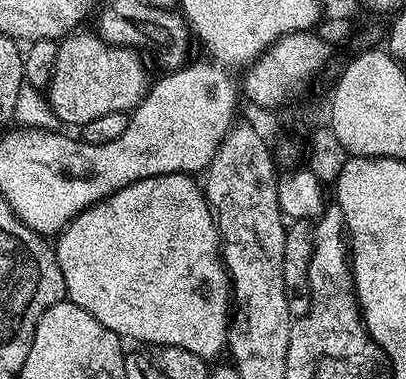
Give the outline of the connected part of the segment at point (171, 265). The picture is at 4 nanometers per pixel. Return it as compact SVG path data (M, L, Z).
M166 174L137 180L71 219L58 235L59 243L56 241L53 249L59 261L61 276L65 276L67 298L73 304L77 304L77 308L85 308L85 312L89 312L93 320L105 324L105 328L118 334L120 339L132 338L135 342L147 342L148 347L177 344L177 348L186 348L188 352L197 352L197 356L214 360L219 353L221 355L224 353L227 344L229 279L227 268L223 264L219 229L215 227L215 215L211 212L211 205L207 203L207 195L203 193L200 183L195 181L196 179L190 174Z

